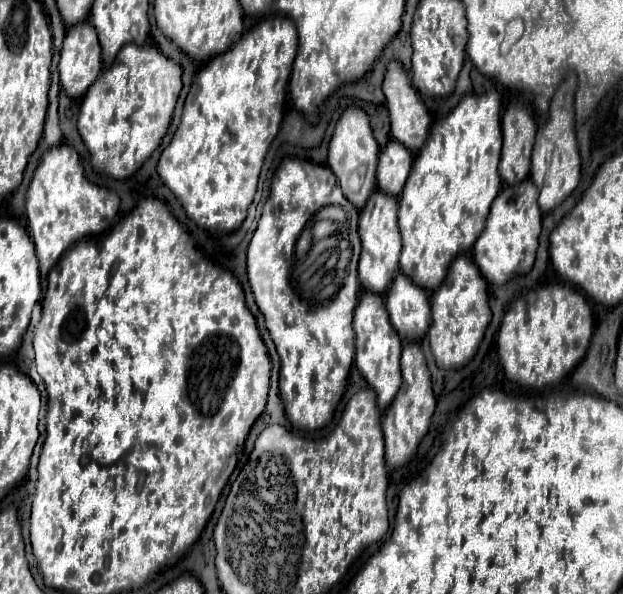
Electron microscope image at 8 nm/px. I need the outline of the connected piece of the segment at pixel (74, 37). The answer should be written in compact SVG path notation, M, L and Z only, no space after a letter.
M82 22L66 32L60 58L60 86L66 96L80 98L102 70L100 44L94 26Z

